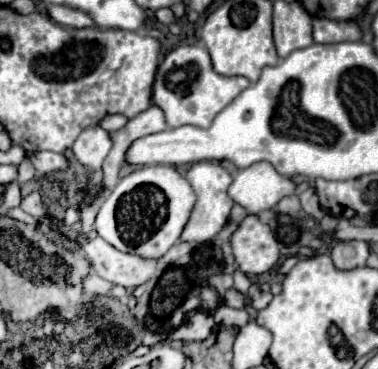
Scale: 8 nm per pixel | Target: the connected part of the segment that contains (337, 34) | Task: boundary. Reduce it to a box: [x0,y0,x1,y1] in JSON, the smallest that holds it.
[314,18,362,44]

